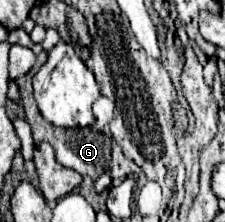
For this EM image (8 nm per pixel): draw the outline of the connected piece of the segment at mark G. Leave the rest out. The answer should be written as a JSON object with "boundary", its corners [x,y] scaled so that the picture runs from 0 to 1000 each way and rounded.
{"boundary":[[[187,234],[187,243],[169,252],[160,297],[151,297],[116,342],[98,342],[98,351],[71,360],[80,387],[89,387],[89,441],[98,441],[107,505],[116,505],[116,550],[124,550],[133,577],[142,577],[151,649],[160,649],[160,658],[169,658],[178,640],[222,640],[231,667],[240,667],[240,685],[249,685],[249,730],[276,739],[276,748],[293,748],[293,757],[338,766],[347,784],[364,784],[373,811],[364,811],[364,829],[356,829],[338,856],[347,856],[400,919],[436,928],[436,919],[444,919],[444,892],[436,892],[427,865],[418,865],[418,811],[427,811],[453,775],[480,766],[480,739],[489,739],[489,622],[480,622],[471,604],[427,595],[418,577],[329,577],[329,586],[249,577],[249,568],[213,559],[213,550],[178,523],[178,495],[169,495],[151,441],[142,441],[142,351],[151,351],[151,333],[169,324],[169,306],[187,297],[196,252],[204,252],[204,243]]]}

